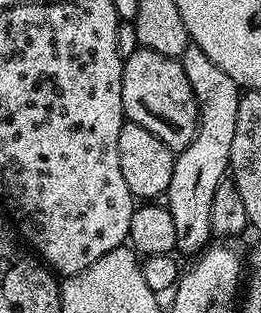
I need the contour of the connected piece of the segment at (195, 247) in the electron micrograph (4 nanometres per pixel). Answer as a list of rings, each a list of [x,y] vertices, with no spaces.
[[[191,44],[184,48],[180,61],[184,76],[188,76],[188,84],[192,84],[192,92],[196,96],[198,127],[192,141],[184,149],[177,151],[172,184],[168,184],[166,189],[164,205],[176,227],[177,253],[194,256],[212,238],[212,196],[216,196],[216,188],[227,177],[230,168],[232,139],[236,133],[236,112],[240,108],[243,91],[236,80],[228,76],[228,72],[223,72],[217,64],[212,64],[212,60],[208,60],[207,54],[198,46]]]

